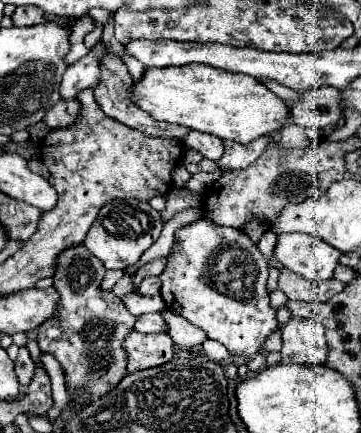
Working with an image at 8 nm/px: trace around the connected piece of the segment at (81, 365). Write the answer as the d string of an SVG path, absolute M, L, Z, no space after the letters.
M84 244L58 254L54 268L52 282L60 294L58 312L54 320L38 328L38 344L42 352L56 356L60 362L70 398L78 396L82 402L94 402L126 376L126 352L122 350L122 342L134 328L136 316L124 308L118 296L100 290L106 268L102 268L102 262L90 254Z

